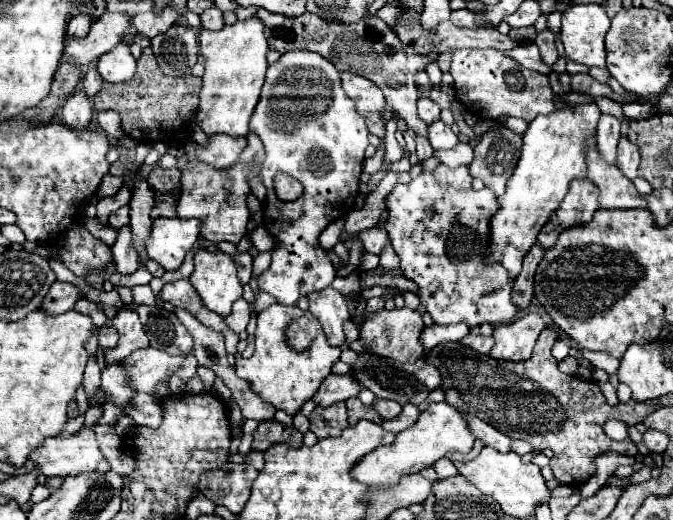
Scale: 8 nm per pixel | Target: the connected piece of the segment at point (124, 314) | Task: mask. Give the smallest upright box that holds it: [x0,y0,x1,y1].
[105,307,149,363]

